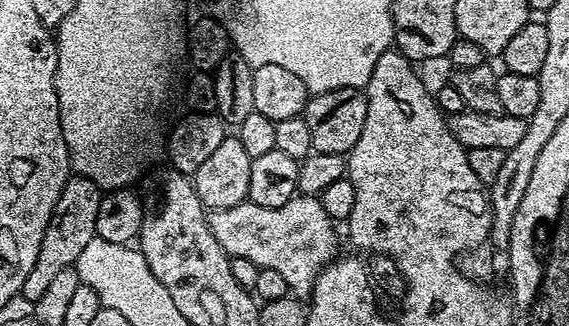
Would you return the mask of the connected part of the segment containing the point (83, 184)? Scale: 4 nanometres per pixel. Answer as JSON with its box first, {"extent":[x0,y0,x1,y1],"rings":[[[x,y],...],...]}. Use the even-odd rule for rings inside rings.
{"extent":[21,177,103,301],"rings":[[[71,177],[65,182],[63,193],[53,210],[51,221],[45,230],[45,236],[39,249],[39,257],[35,257],[35,265],[31,273],[27,273],[27,281],[23,281],[21,294],[28,300],[36,301],[43,297],[43,292],[51,286],[51,280],[63,269],[76,264],[79,253],[87,249],[87,241],[91,241],[97,233],[99,205],[103,198],[102,188],[84,177]]]}

